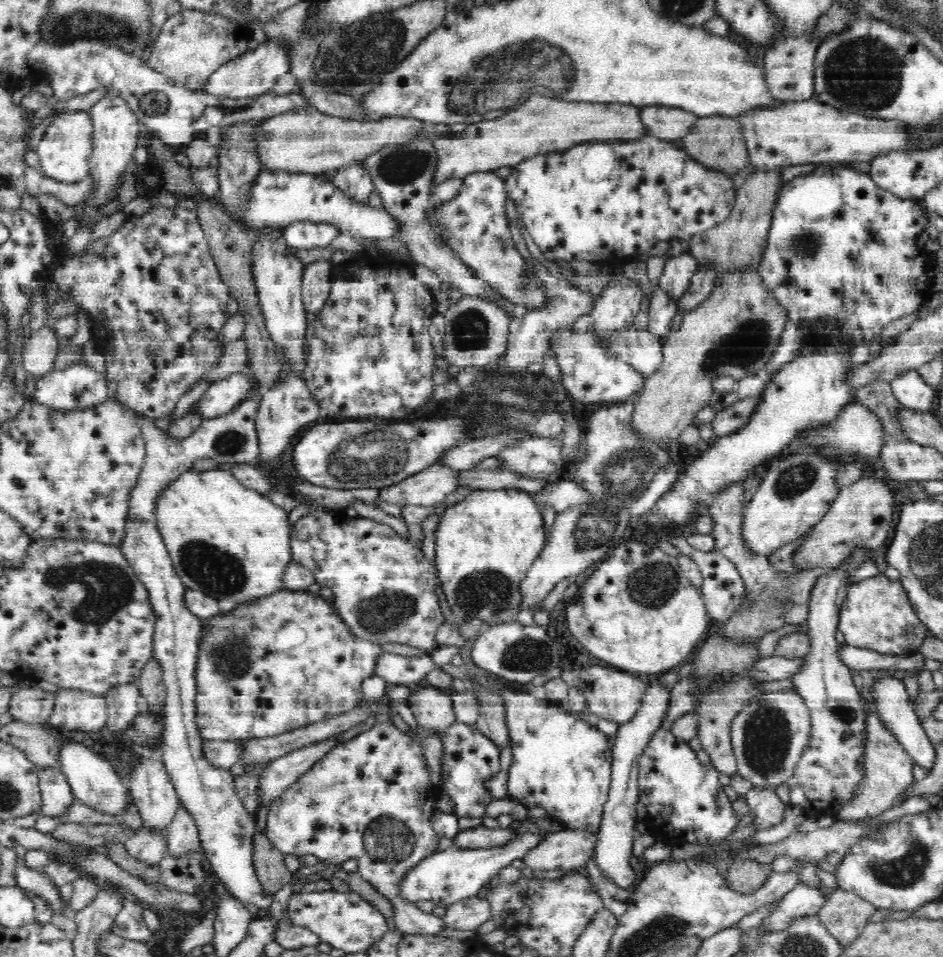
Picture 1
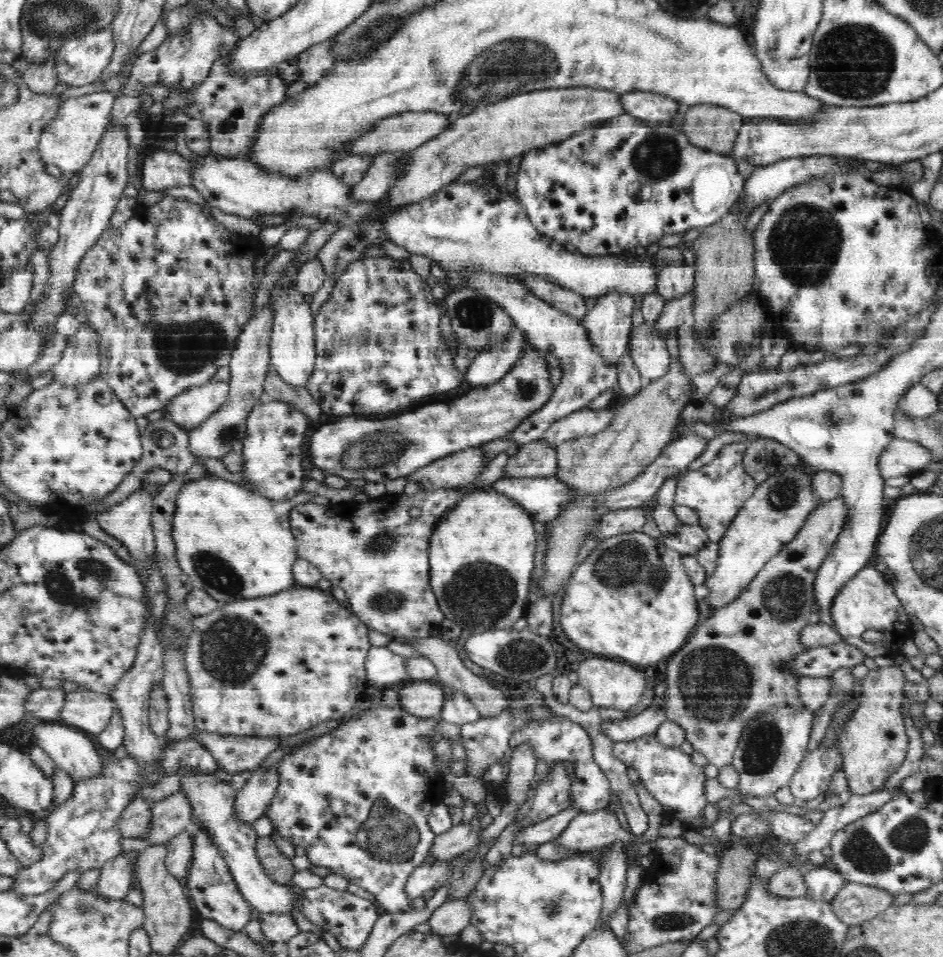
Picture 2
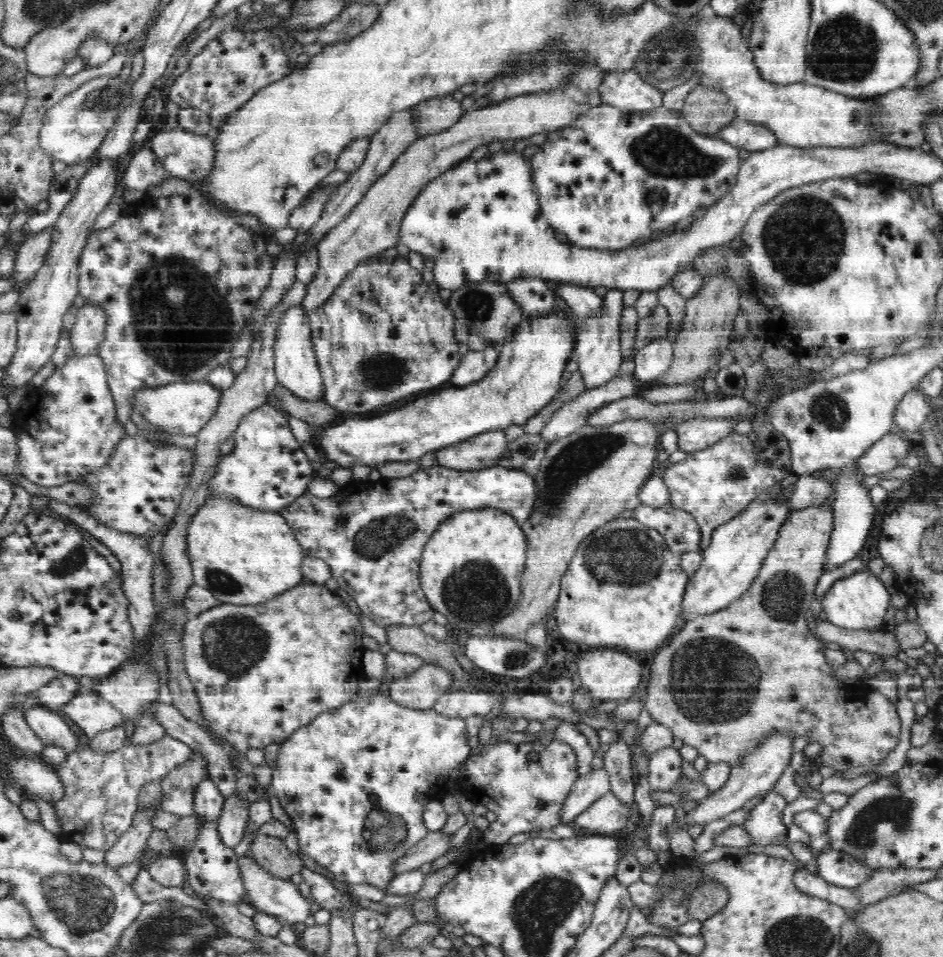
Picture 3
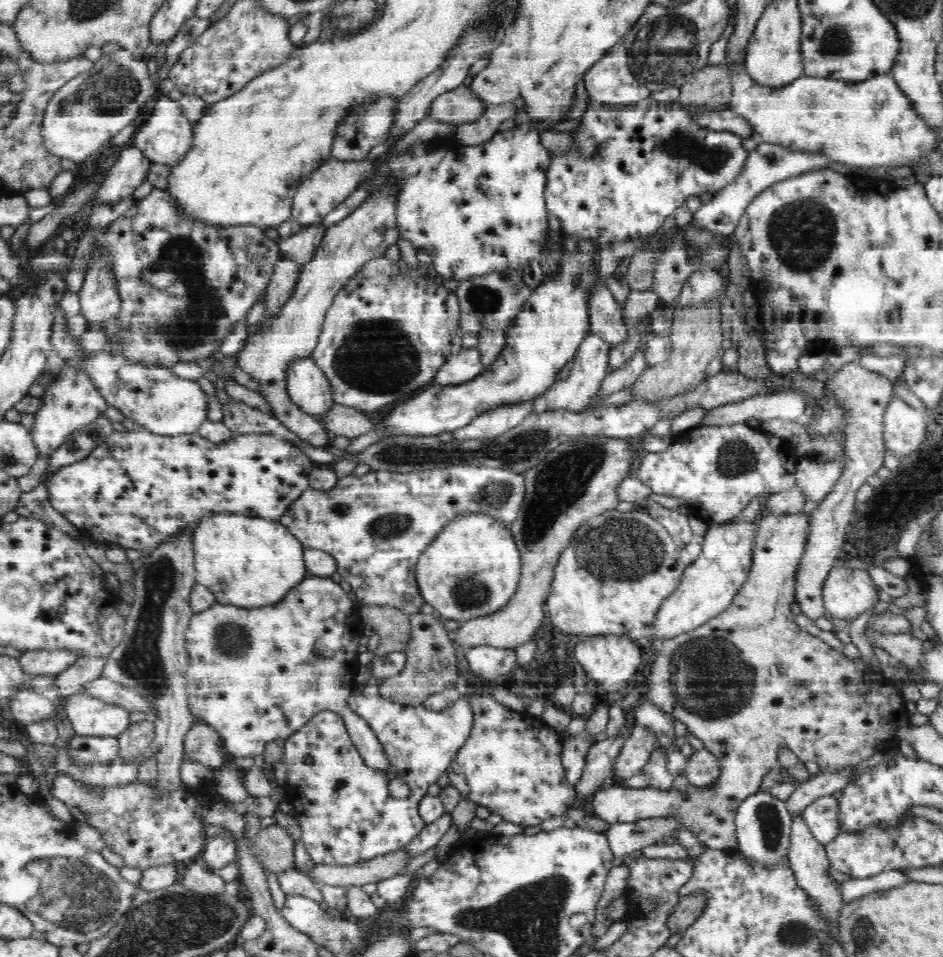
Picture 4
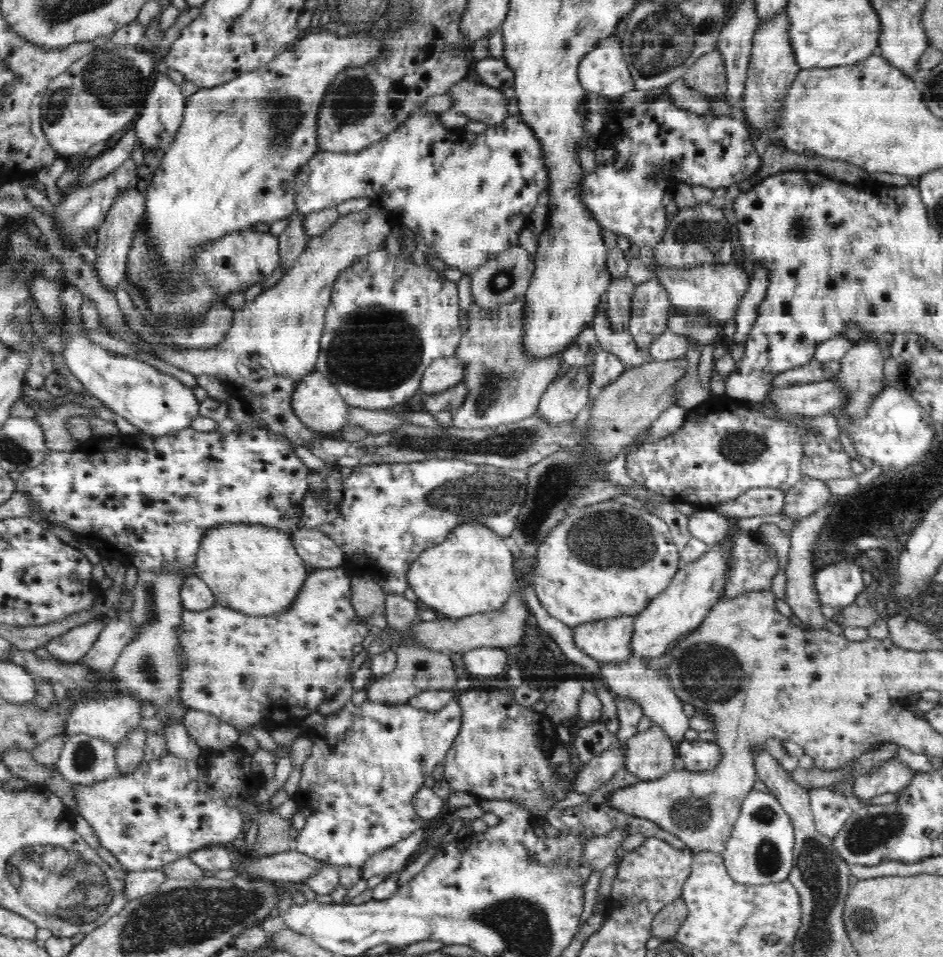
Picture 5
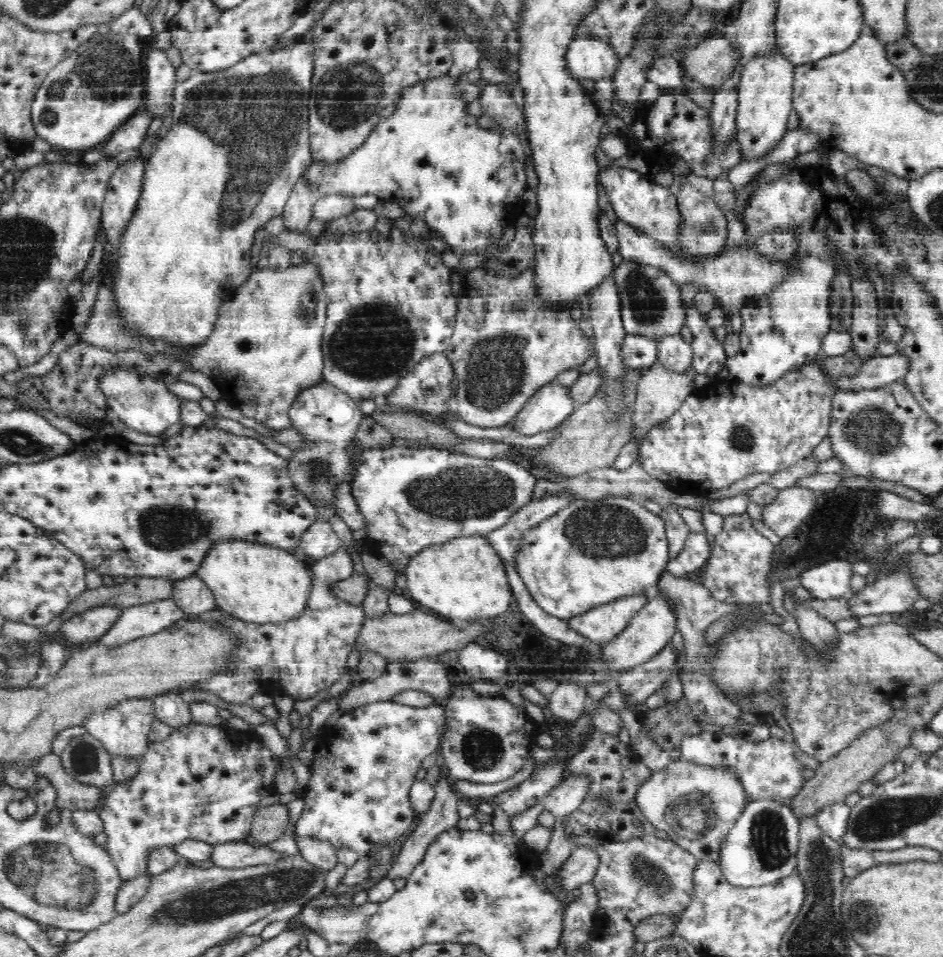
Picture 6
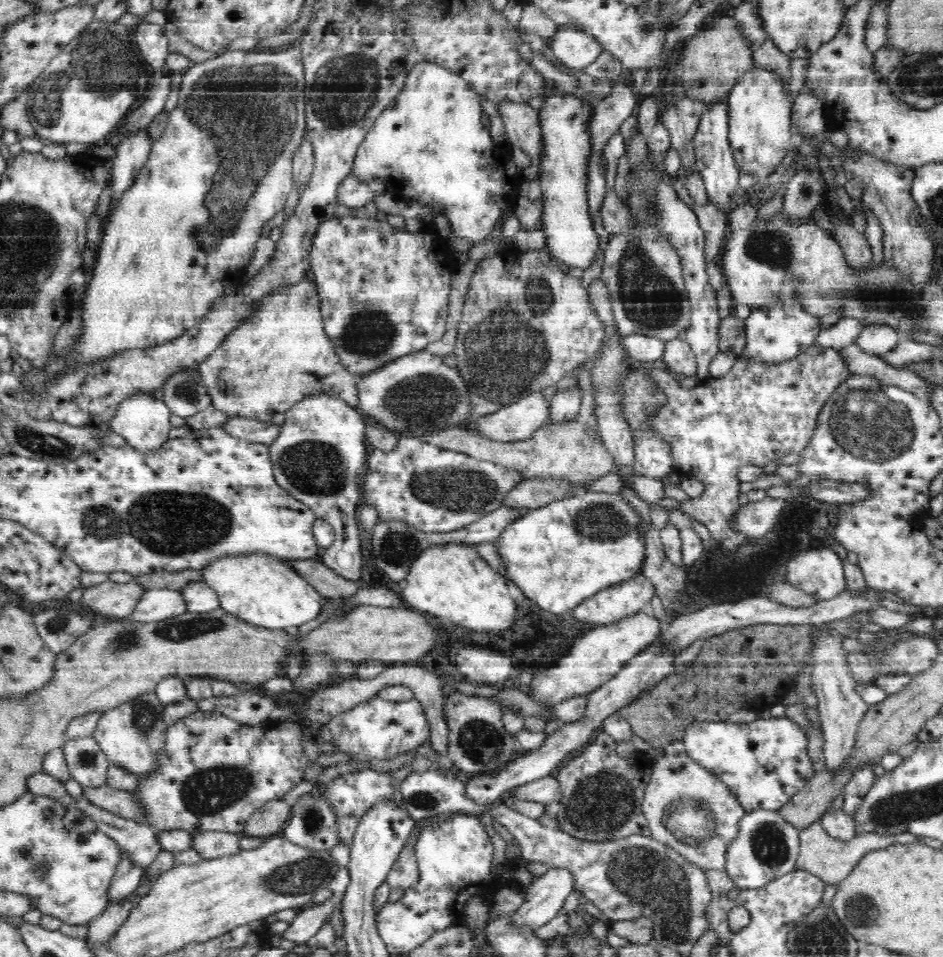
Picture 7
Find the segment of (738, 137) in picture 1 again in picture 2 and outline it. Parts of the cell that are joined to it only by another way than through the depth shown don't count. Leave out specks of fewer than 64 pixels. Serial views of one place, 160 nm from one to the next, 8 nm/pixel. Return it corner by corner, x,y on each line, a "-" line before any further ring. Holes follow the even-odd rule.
718,106
684,108
683,135
696,148
729,157
737,144
738,131
746,122
742,115

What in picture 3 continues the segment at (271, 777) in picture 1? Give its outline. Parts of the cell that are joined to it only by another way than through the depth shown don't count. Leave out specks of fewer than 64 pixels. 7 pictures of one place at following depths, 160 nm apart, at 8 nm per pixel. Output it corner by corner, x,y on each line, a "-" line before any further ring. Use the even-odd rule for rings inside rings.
237,795
225,797
225,803
218,817
217,831
221,839
230,848
244,838
246,823
250,820
248,816
250,802
243,800

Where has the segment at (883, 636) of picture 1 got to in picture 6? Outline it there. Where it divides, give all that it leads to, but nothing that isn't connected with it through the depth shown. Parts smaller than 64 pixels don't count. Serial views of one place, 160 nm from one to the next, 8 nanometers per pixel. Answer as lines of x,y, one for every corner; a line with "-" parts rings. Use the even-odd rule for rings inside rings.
834,559
804,570
800,584
817,599
840,599
850,592
852,563
844,559

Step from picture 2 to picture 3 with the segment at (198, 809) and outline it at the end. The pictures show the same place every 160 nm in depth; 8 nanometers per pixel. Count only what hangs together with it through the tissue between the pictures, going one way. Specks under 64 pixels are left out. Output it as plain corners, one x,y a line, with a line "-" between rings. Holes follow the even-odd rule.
250,852
237,858
240,875
242,875
242,881
244,881
244,888
246,889
247,902
250,902
258,911
270,914
276,918
282,918
292,926
297,922
304,922
306,918
312,916
312,912
310,912
312,902
300,894
298,885
294,884
291,879
279,879
267,873
255,861

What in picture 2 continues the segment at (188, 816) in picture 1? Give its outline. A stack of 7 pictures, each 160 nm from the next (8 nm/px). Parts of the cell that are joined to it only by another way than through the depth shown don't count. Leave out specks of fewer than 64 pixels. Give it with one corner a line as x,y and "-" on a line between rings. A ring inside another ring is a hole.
183,829
172,840
169,840
165,860
168,874
178,879
187,876
187,870
193,860
194,838
196,836
193,836
192,832

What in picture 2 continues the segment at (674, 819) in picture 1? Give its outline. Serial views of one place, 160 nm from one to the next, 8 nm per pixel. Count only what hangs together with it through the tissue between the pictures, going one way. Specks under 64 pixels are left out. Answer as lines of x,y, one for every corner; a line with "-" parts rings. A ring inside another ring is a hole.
654,734
641,736
633,741
614,741
612,752
626,767
636,769
648,792
666,808
668,818
678,818
684,830
704,828
698,818
700,812
704,812
704,806
708,804
708,800
704,798
706,776
702,768
692,762
691,756
684,754
677,745
662,744

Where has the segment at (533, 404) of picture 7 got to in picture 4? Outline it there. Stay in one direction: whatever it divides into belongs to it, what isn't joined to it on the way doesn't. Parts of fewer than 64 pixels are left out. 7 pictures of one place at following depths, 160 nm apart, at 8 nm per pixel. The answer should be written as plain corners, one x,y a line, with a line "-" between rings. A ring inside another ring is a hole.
589,331
584,340
580,343
576,356
573,358
573,366
568,376
564,380
557,380
556,384
542,395
542,400
538,400
536,408
538,412
555,411
568,413
579,413
586,410
590,398
600,390
602,381
609,374
609,356
612,350
612,344
609,344
603,337
597,333

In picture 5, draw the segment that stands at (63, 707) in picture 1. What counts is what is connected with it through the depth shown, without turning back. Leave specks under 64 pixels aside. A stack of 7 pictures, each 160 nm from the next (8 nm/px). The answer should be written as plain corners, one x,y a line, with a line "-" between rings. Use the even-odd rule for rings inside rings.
122,692
115,696
104,697
103,699
88,699
78,702
67,717
67,726
64,733
68,735
87,734
110,742
115,747
118,742
124,739
130,730
136,728
142,720
141,702

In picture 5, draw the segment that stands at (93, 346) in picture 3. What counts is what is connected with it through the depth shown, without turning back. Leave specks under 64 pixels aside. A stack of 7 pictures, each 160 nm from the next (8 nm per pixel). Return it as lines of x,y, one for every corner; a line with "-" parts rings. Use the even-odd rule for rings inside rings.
137,187
118,197
109,215
106,216
105,222
95,230
98,238
94,248
96,253
95,272
98,274
101,284
109,292
114,293
114,296
117,287
123,286
122,281
126,276
126,255
130,252
131,236
135,231
136,221
145,212
145,197

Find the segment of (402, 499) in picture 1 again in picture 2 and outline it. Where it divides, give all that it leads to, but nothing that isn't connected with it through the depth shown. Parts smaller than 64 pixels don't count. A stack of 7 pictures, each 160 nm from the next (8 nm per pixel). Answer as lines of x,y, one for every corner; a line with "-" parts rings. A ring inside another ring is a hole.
479,445
435,460
407,476
407,480
417,482
421,492
452,490
474,482
486,467
486,453

